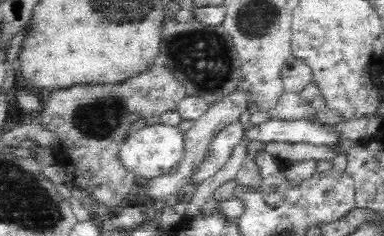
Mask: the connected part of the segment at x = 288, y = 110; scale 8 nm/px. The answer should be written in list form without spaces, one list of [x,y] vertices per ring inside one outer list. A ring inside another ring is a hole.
[[[283,91],[272,108],[250,114],[248,126],[257,126],[268,120],[309,119],[313,109],[308,103],[300,100],[298,94]]]

